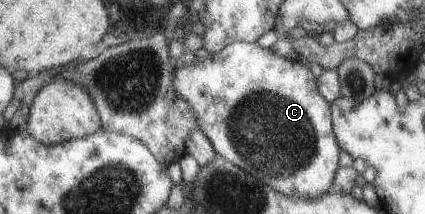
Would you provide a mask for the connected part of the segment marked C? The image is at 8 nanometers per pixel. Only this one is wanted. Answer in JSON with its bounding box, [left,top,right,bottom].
[173,41,342,198]

